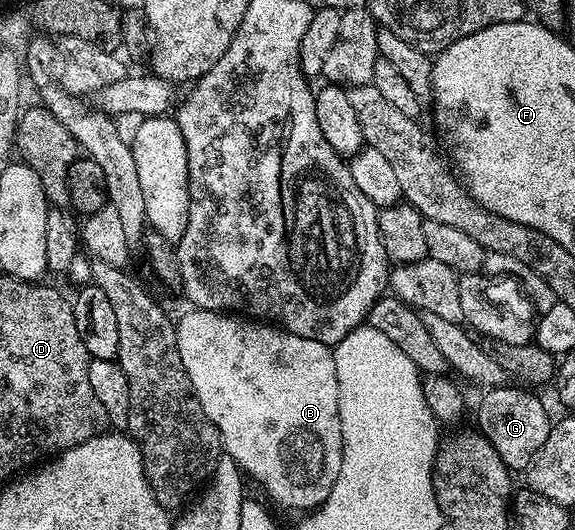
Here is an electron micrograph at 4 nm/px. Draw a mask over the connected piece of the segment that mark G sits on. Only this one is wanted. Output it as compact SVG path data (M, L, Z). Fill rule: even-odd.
M516 384L493 386L483 391L484 399L476 410L475 425L479 433L494 444L498 456L502 456L512 472L527 471L533 456L540 451L542 444L546 444L546 436L550 436L554 425L553 419L548 419L548 410L540 403L539 396L531 392L536 393Z

